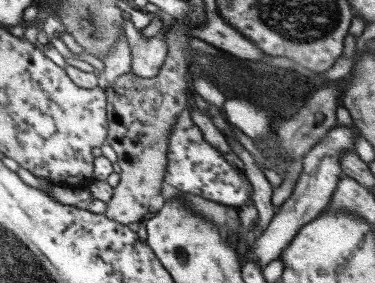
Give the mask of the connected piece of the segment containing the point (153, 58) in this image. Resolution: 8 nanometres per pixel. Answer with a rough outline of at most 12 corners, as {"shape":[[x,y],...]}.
{"shape":[[126,25],[130,71],[153,77],[167,55],[158,36],[139,37]]}

